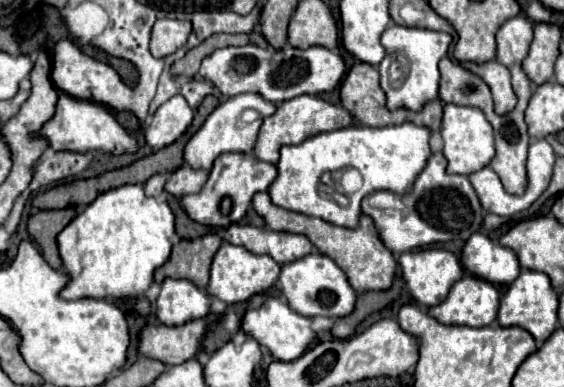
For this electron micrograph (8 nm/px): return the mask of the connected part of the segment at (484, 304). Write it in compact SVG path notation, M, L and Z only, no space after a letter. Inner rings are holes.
M464 276L448 292L446 300L428 310L442 324L490 326L498 314L498 290L476 276Z

